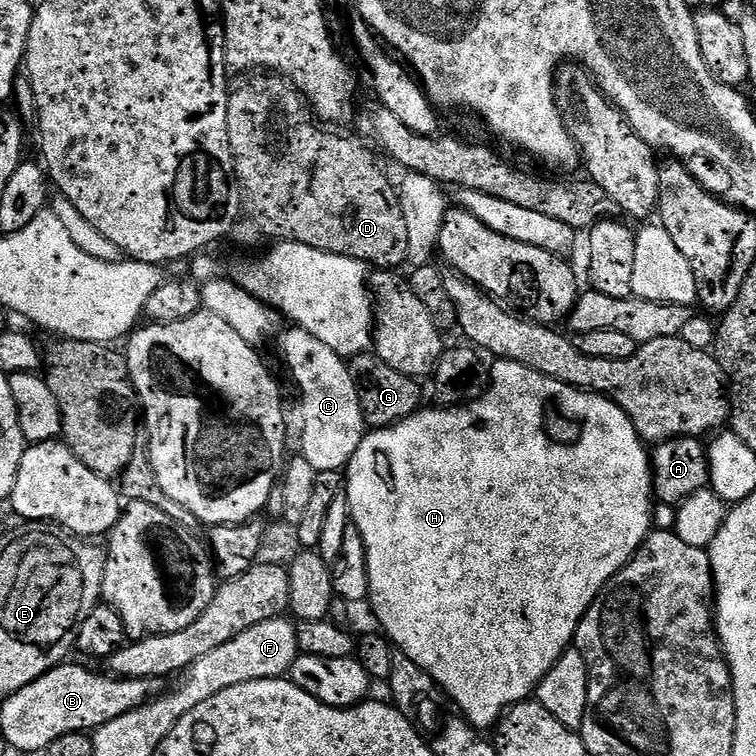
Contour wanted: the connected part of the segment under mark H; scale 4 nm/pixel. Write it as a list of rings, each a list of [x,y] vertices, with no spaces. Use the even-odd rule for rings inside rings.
[[[496,360],[490,368],[490,383],[487,392],[482,396],[477,396],[475,400],[468,401],[467,404],[459,406],[435,406],[436,408],[425,407],[423,410],[415,412],[410,418],[406,418],[397,424],[391,424],[389,428],[377,428],[369,431],[365,435],[364,441],[358,446],[357,452],[350,458],[346,467],[346,496],[348,492],[348,508],[352,511],[351,523],[356,527],[361,536],[364,537],[364,559],[368,569],[368,599],[367,603],[372,604],[372,612],[376,615],[376,620],[381,624],[383,635],[387,636],[389,641],[403,655],[410,657],[434,682],[444,691],[445,697],[457,704],[459,711],[474,725],[481,730],[495,729],[499,719],[508,709],[513,708],[516,704],[521,704],[523,700],[529,699],[535,693],[536,688],[546,678],[546,674],[558,662],[558,658],[563,652],[567,652],[570,645],[575,641],[576,631],[594,598],[632,560],[633,554],[644,545],[644,539],[649,532],[653,531],[652,524],[652,504],[654,505],[654,489],[652,487],[652,465],[650,463],[650,452],[646,447],[645,441],[640,439],[636,428],[632,424],[630,417],[623,412],[619,404],[609,400],[606,396],[600,396],[596,392],[583,392],[580,388],[575,388],[569,384],[558,382],[546,374],[538,374],[538,370],[530,370],[518,362],[509,360]]]

